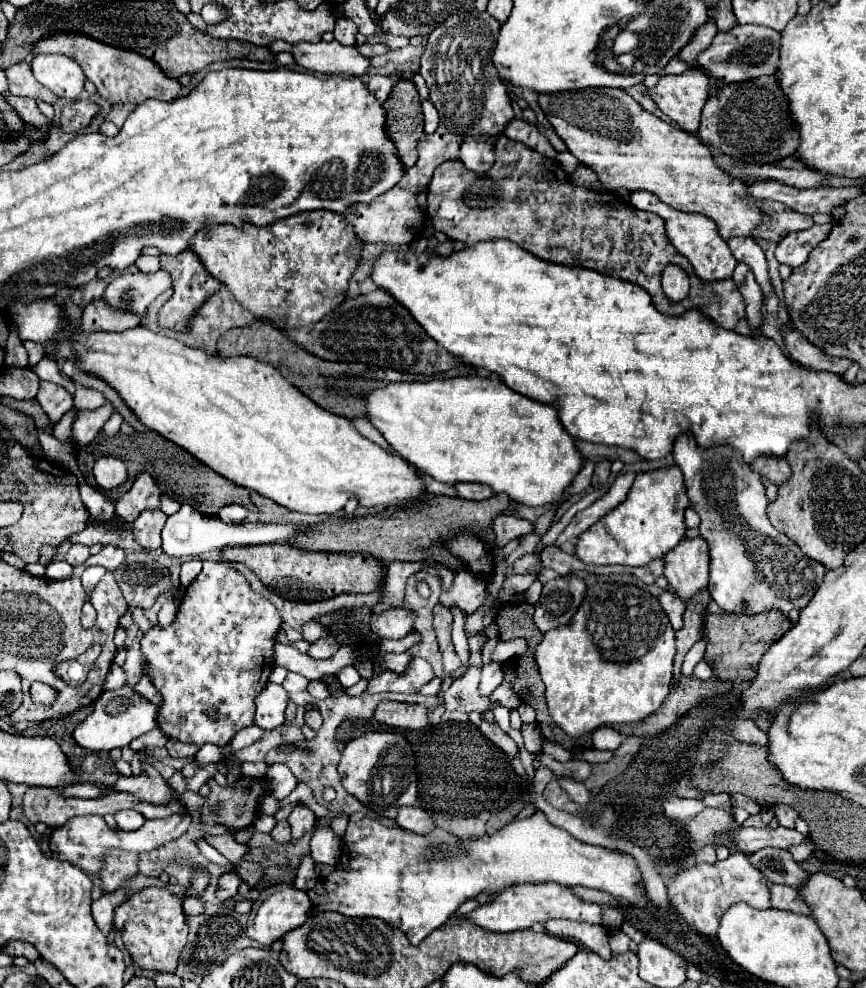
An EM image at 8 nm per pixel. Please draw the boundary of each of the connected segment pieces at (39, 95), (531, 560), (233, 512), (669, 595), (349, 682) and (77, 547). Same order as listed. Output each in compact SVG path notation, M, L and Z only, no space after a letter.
M19 62L11 68L7 68L5 72L7 72L7 80L9 80L9 92L13 96L41 100L41 102L47 102L51 106L57 102L57 96L51 94L51 90L47 90L43 84L39 84L35 80L35 76L31 74L31 66L27 62Z
M525 554L523 558L519 558L519 560L515 562L513 572L515 572L515 574L539 574L543 568L545 568L545 566L543 566L539 554Z
M227 504L227 506L223 506L219 510L217 516L227 524L239 524L239 522L243 522L247 518L247 508L239 506L239 504Z
M665 590L665 592L659 596L659 604L661 604L663 612L667 614L671 626L673 626L675 630L679 630L679 628L683 626L683 612L685 612L683 602L681 602L673 592Z
M345 666L345 668L337 674L337 678L339 678L339 682L343 684L343 688L349 688L349 686L353 686L353 684L357 684L357 682L361 680L359 672L355 670L355 666Z
M73 544L73 546L71 546L71 550L67 552L65 560L67 560L71 566L79 566L79 564L83 564L89 556L91 556L89 546L83 546L83 544Z

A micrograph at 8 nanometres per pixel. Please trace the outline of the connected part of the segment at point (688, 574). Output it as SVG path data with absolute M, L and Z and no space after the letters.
M701 536L693 540L681 540L675 550L667 552L665 556L665 578L669 582L669 590L673 590L685 604L689 604L699 592L707 590L707 542Z

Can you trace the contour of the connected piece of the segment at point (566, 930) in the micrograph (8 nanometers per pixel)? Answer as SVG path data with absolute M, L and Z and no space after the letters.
M549 920L545 928L549 934L557 938L573 940L589 948L603 960L611 960L613 956L609 948L609 930L601 924L587 924L587 922L575 922L575 920Z

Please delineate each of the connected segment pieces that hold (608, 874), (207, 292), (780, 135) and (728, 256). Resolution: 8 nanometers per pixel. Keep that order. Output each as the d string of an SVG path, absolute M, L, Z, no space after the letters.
M541 810L533 812L533 814L531 814L529 818L525 818L525 820L517 820L517 822L511 822L511 824L503 826L503 828L501 828L497 834L493 834L493 836L483 836L483 838L467 840L467 854L435 854L435 858L427 858L427 846L431 846L431 838L423 838L423 836L419 836L419 834L413 834L413 832L407 832L407 830L401 830L401 828L387 828L387 826L379 824L377 820L373 820L373 818L365 816L365 814L361 814L361 812L351 814L351 816L349 816L349 824L347 824L347 832L345 832L345 836L343 836L343 854L341 854L341 860L339 860L335 872L329 874L329 876L319 878L319 880L317 880L317 886L311 888L311 890L307 890L307 894L309 894L309 898L311 898L313 906L315 906L315 910L319 910L319 912L333 910L333 912L341 912L341 914L345 914L345 916L359 916L359 918L363 918L363 916L375 916L375 918L381 918L381 920L385 920L391 928L403 930L403 934L405 934L405 936L409 938L409 942L415 944L415 946L417 946L425 936L429 936L435 928L443 926L443 924L455 914L457 906L459 906L463 900L475 898L475 896L477 896L479 892L483 892L483 890L491 894L491 892L501 890L501 888L507 888L507 886L511 886L511 884L525 884L525 882L531 882L531 884L539 884L539 882L557 882L557 884L563 884L563 886L587 886L587 888L603 890L603 892L607 892L607 894L625 898L627 902L631 902L631 904L635 904L635 906L649 906L649 902L651 902L651 898L649 898L649 894L647 894L647 890L645 890L645 880L643 880L641 868L639 868L639 862L637 862L631 854L621 854L621 852L615 852L615 850L609 850L609 848L603 848L603 846L585 844L585 842L573 838L567 830L553 826L553 824L545 818L545 814L543 814Z
M185 250L183 254L177 254L177 256L167 256L167 254L161 254L159 256L161 260L161 268L165 272L171 274L173 278L173 296L163 304L163 308L159 310L157 314L157 324L161 328L167 328L167 330L175 330L175 332L187 332L189 330L189 324L191 320L197 316L199 308L209 300L209 296L213 296L215 292L219 292L221 288L221 282L217 278L213 278L203 262L199 260L197 254L193 254L193 250Z
M775 76L719 86L717 96L711 96L705 104L699 136L705 144L719 148L727 156L741 162L755 162L759 166L793 156L801 142L797 124L789 112L787 96L783 96Z
M637 190L631 192L631 204L639 210L649 210L655 212L657 216L661 216L665 220L665 232L671 240L671 244L677 248L677 252L681 252L683 256L687 256L695 268L695 274L707 282L713 280L725 280L733 276L733 270L737 266L737 260L733 258L727 242L723 238L719 238L719 230L715 226L715 222L711 222L709 218L703 218L701 214L689 214L689 212L679 212L671 206L667 206L665 202L661 202L659 198L655 198L655 194L645 192L645 190Z

